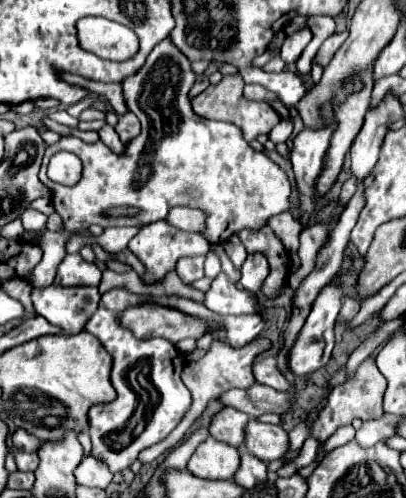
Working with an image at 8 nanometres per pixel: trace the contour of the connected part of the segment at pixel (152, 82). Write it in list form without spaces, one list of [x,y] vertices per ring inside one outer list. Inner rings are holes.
[[[161,41],[151,55],[147,57],[147,63],[143,69],[137,73],[133,79],[123,81],[123,97],[127,101],[127,107],[131,113],[135,113],[141,121],[141,135],[135,137],[127,147],[121,157],[117,157],[111,149],[103,145],[103,141],[97,143],[85,143],[77,137],[63,137],[59,143],[48,146],[45,150],[41,165],[41,181],[53,191],[53,207],[61,215],[63,225],[67,231],[63,233],[43,233],[41,235],[41,247],[43,247],[43,259],[41,263],[29,273],[25,279],[31,287],[47,287],[53,283],[57,265],[63,261],[65,253],[65,243],[67,237],[77,231],[77,229],[87,229],[89,225],[97,223],[103,229],[107,227],[121,227],[121,225],[139,225],[139,223],[151,223],[157,219],[167,217],[169,209],[175,205],[187,205],[187,207],[197,207],[197,209],[209,209],[209,227],[207,227],[207,241],[209,243],[221,243],[227,241],[233,235],[239,235],[243,229],[253,229],[259,231],[261,227],[267,225],[267,221],[279,213],[289,211],[289,195],[291,195],[291,183],[285,175],[285,171],[273,163],[265,153],[257,153],[249,147],[249,143],[243,139],[241,129],[233,127],[233,123],[225,121],[211,121],[211,119],[201,119],[189,99],[189,81],[183,79],[173,79],[169,85],[165,83],[165,67],[191,67],[189,59],[169,41]],[[145,95],[153,95],[151,105],[145,105]],[[57,151],[71,151],[83,161],[83,175],[81,181],[73,187],[67,185],[57,185],[47,177],[47,163],[49,157]],[[121,205],[131,205],[137,207],[139,213],[133,217],[121,215],[121,217],[107,217],[107,209],[121,207]]]

